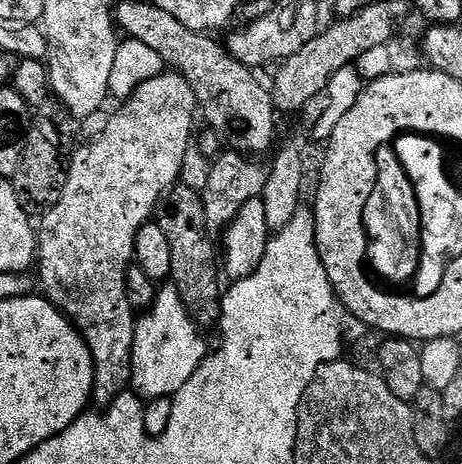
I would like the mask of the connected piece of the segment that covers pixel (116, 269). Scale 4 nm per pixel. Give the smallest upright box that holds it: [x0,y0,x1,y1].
[38,72,198,408]

